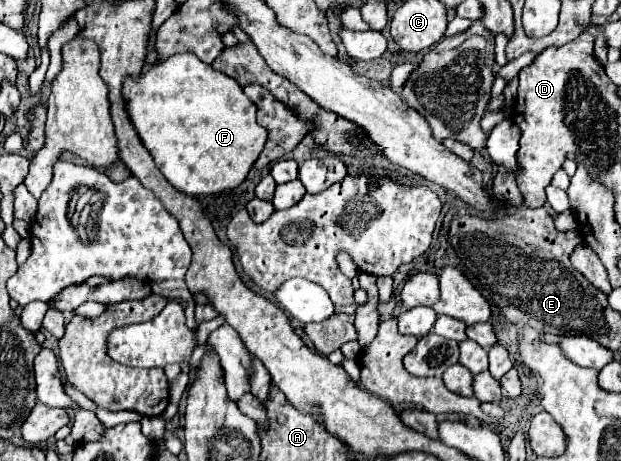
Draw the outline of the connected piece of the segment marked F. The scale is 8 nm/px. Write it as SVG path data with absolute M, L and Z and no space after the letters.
M193 53L173 55L153 65L137 79L125 77L121 97L131 125L145 149L151 153L155 165L161 169L165 179L185 195L211 195L237 187L247 177L267 141L267 131L255 121L255 103L243 93L241 85L215 71L211 65L205 65Z

